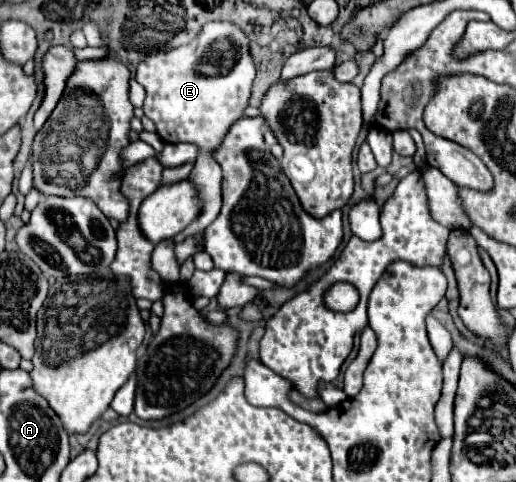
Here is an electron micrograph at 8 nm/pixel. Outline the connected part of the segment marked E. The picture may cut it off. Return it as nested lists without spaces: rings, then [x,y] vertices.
[[[207,22],[191,44],[147,54],[137,64],[135,80],[146,90],[143,111],[155,122],[159,136],[165,142],[191,142],[199,148],[199,168],[193,170],[189,178],[201,190],[203,210],[189,228],[171,238],[173,242],[181,242],[187,236],[205,230],[219,214],[223,176],[213,152],[223,142],[231,124],[243,118],[245,108],[249,106],[255,74],[249,36],[231,22]]]

